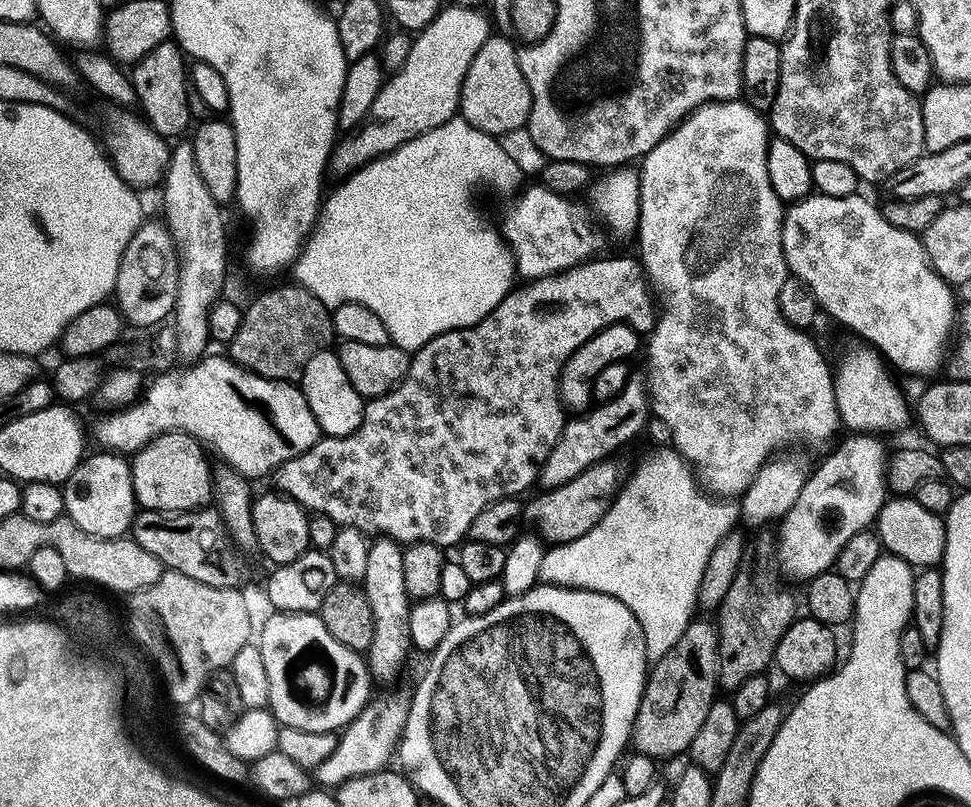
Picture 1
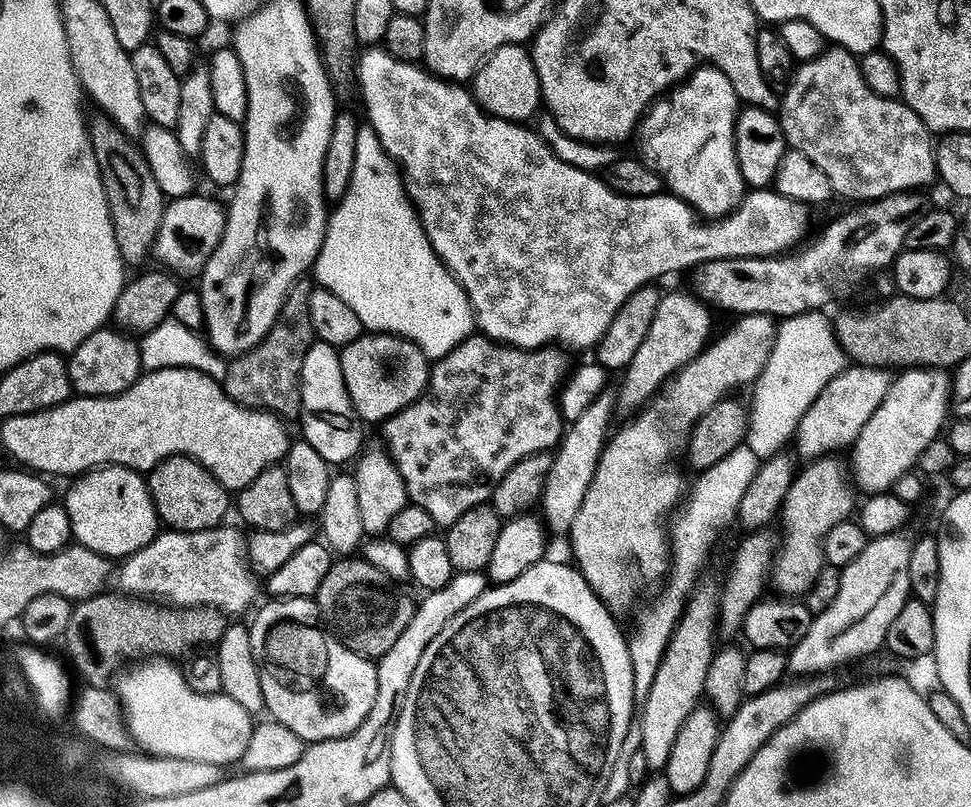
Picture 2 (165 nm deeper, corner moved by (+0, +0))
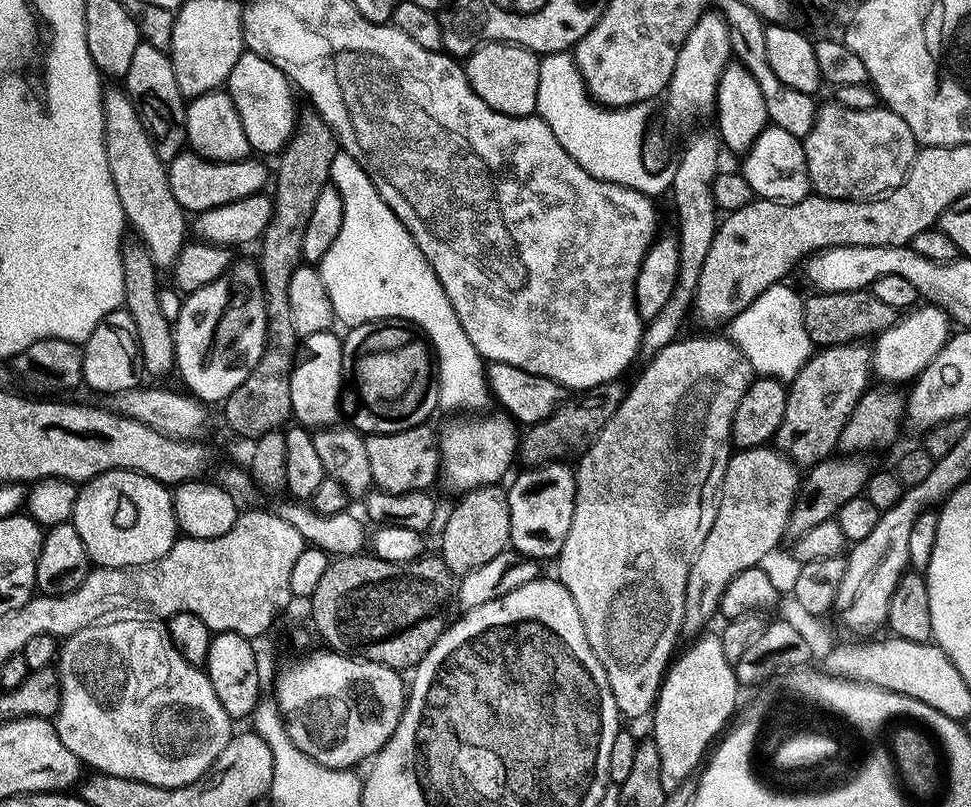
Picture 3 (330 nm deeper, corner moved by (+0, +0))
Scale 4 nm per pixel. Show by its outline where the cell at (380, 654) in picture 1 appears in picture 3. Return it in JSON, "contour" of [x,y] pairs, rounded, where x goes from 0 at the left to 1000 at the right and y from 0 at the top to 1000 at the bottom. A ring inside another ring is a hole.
{"contour":[[[436,524],[422,533],[399,535],[392,540],[379,540],[377,564],[381,566],[383,599],[390,608],[414,612],[415,610],[436,610],[444,606],[453,585],[453,551],[448,534]]]}

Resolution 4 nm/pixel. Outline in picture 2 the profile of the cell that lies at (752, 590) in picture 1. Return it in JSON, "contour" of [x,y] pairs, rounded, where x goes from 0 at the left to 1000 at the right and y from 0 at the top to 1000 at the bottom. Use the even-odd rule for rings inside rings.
{"contour":[[[854,563],[829,574],[832,576],[821,584],[816,591],[814,607],[809,607],[807,626],[801,636],[802,648],[807,648],[807,664],[805,659],[799,688],[795,690],[793,714],[794,727],[795,725],[799,727],[804,740],[827,740],[846,704],[850,703],[849,668],[855,652],[872,644],[878,638],[878,606],[871,594],[870,576],[868,580],[861,569],[860,564]],[[806,709],[813,709],[816,714],[806,714]]]}

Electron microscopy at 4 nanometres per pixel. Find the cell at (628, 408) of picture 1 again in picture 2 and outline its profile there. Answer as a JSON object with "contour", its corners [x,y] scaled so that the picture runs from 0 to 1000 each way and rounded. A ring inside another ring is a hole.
{"contour":[[[685,361],[681,366],[665,420],[661,429],[657,429],[657,439],[653,439],[647,455],[642,457],[643,472],[639,476],[639,486],[633,487],[633,504],[639,511],[641,508],[651,513],[662,506],[684,480],[687,471],[691,471],[720,436],[725,435],[734,415],[733,392],[729,387],[732,387],[730,378],[716,364],[708,367],[704,362]]]}

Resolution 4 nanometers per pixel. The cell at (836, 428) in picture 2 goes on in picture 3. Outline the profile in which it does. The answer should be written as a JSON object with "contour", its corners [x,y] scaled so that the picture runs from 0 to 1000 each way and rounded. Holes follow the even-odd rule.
{"contour":[[[953,375],[951,380],[928,390],[921,404],[901,418],[898,431],[898,466],[906,470],[903,472],[915,478],[930,477],[930,471],[942,472],[947,460],[968,437],[970,429],[975,424],[978,415],[976,388],[963,377]]]}

